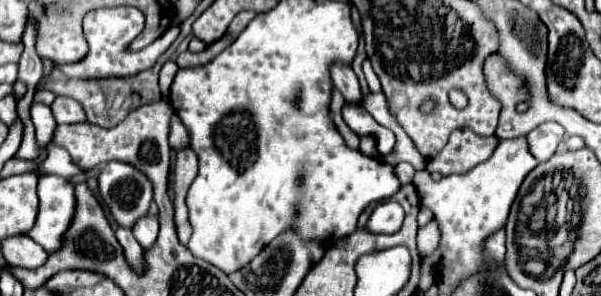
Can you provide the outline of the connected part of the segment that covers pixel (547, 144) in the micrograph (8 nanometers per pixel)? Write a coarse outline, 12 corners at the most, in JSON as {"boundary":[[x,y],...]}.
{"boundary":[[540,124],[528,134],[532,156],[546,162],[554,156],[564,128]]}

